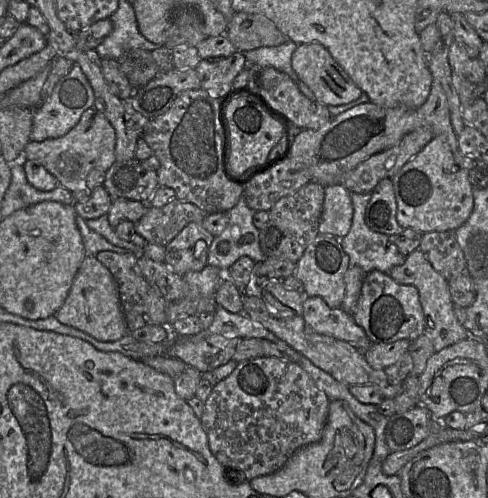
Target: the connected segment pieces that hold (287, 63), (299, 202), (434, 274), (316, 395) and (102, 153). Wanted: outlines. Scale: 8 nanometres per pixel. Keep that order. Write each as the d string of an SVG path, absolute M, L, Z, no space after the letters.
M291 40L275 46L260 47L243 52L247 62L259 69L274 67L287 74L298 86L299 90L310 100L316 100L311 89L302 82L292 68L291 58L297 48L297 44Z
M311 181L296 192L282 197L269 210L268 221L259 229L259 245L266 257L287 259L294 263L319 234L319 223L324 203L325 187Z
M420 249L406 256L405 262L389 271L389 276L397 283L412 285L419 293L424 315L424 333L430 338L434 351L438 352L469 337L467 330L460 324L454 314L448 281L430 264Z
M262 356L237 363L230 375L212 387L200 421L218 462L227 470L242 472L250 481L279 470L297 450L318 442L327 422L329 404L327 395L298 363Z
M96 108L87 109L79 122L64 136L41 142L29 141L23 150L22 165L25 160L36 161L58 180L58 184L71 192L82 188L92 169L107 171L116 161L115 130L107 118Z

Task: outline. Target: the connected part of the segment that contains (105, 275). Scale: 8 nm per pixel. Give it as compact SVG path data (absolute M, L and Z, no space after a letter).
M92 255L83 259L67 297L54 316L60 323L101 342L116 341L128 334L117 283L110 271Z

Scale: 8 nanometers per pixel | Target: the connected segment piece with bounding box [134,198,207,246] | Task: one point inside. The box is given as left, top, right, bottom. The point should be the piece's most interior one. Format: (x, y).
(159, 225)

